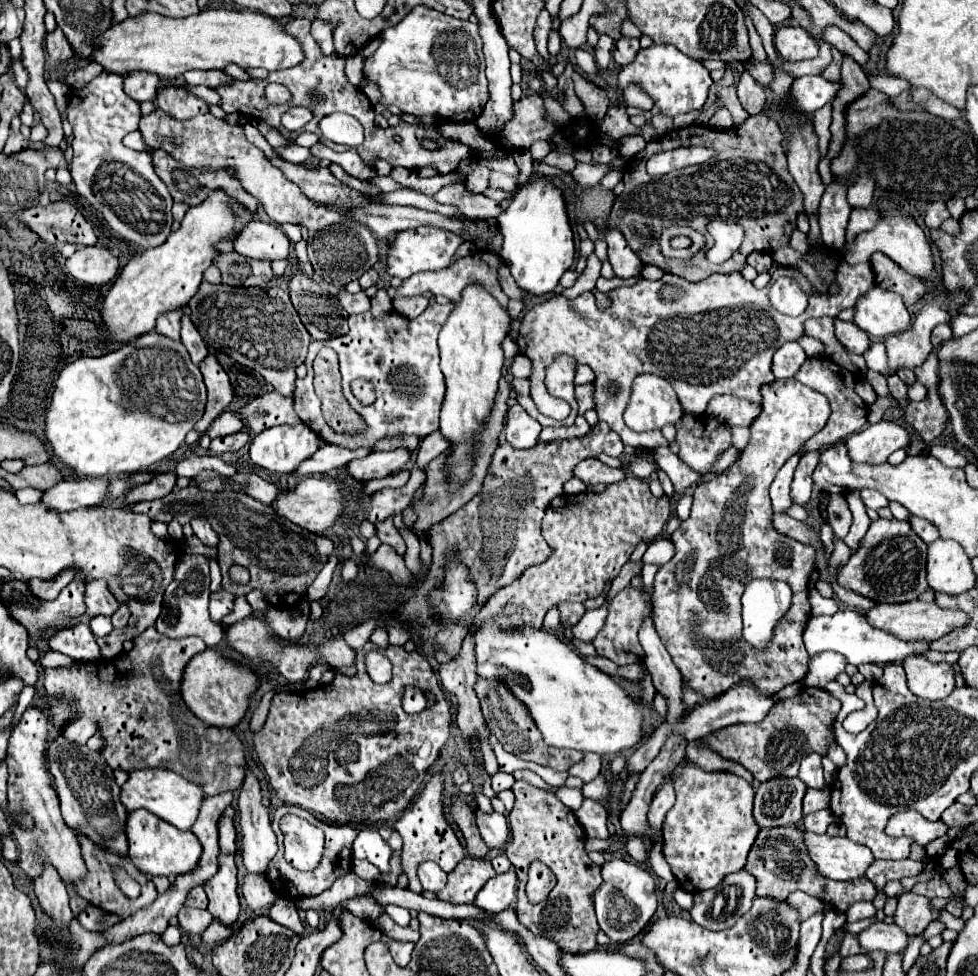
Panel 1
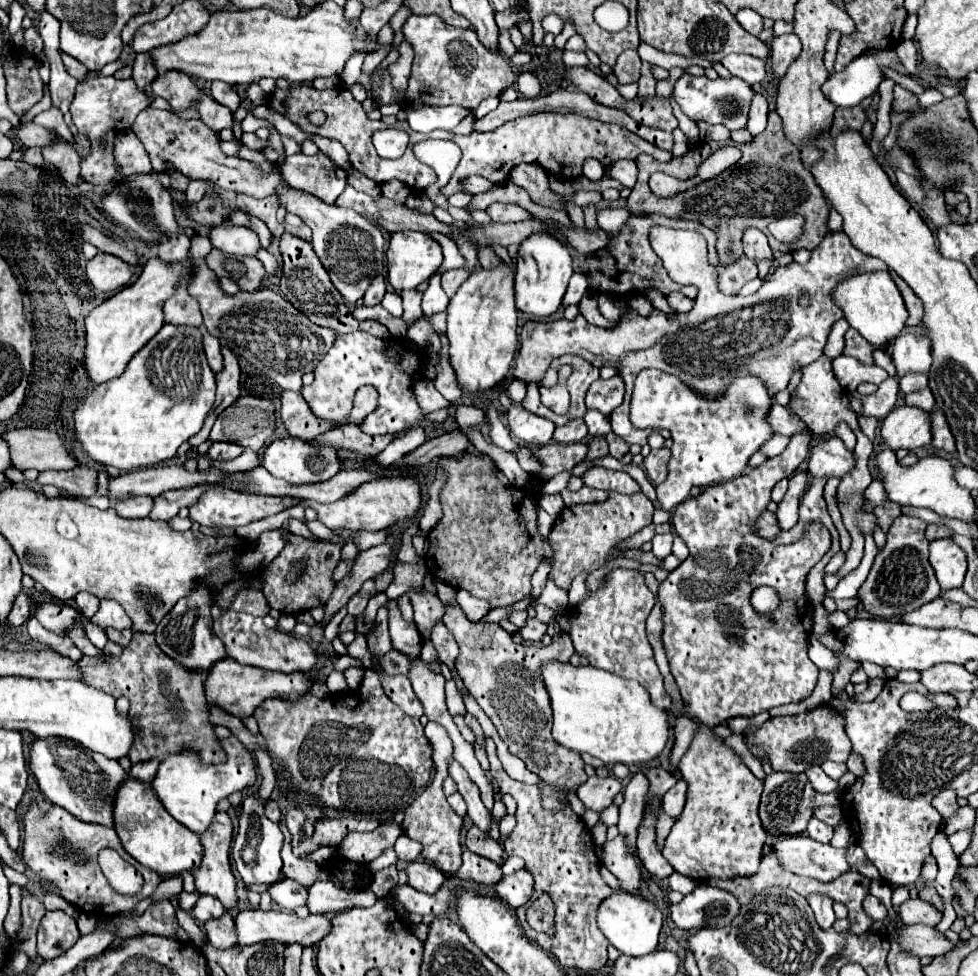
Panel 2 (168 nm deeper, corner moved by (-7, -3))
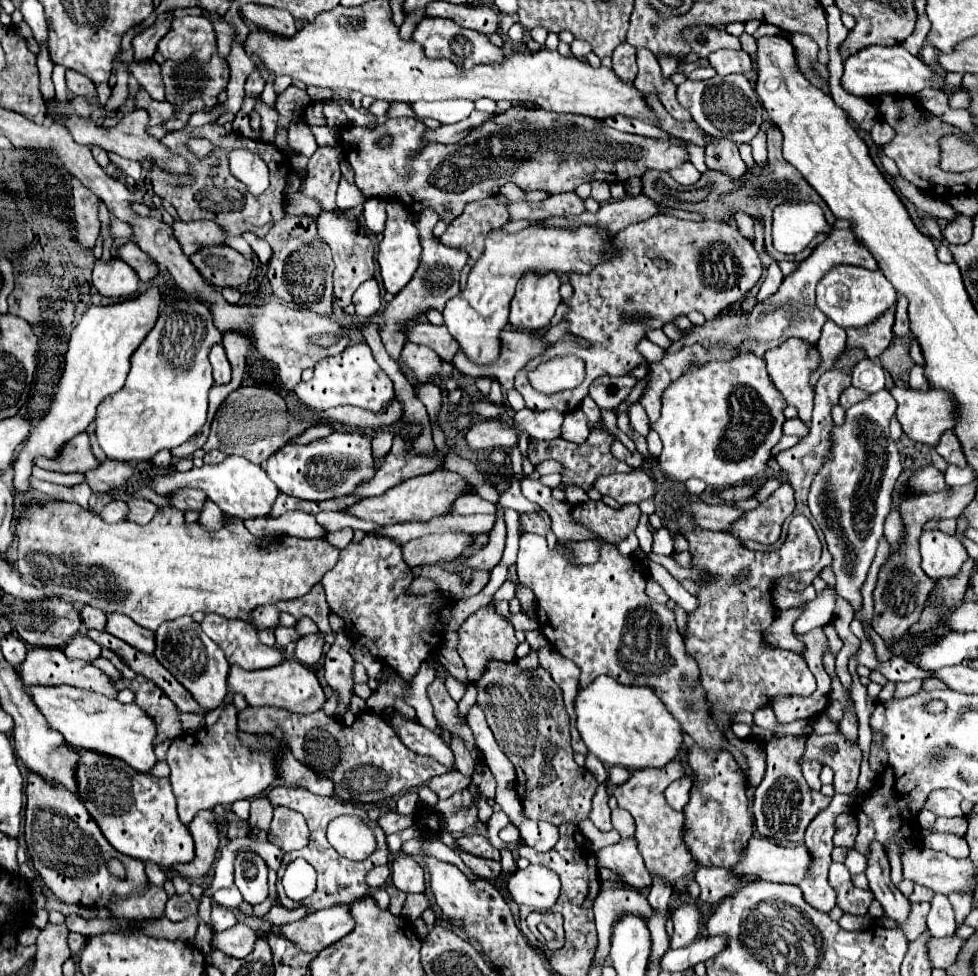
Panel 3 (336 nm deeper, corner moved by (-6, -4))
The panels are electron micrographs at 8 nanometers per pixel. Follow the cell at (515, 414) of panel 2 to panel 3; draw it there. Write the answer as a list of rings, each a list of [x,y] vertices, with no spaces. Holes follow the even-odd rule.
[[[521,409],[513,417],[513,425],[517,431],[527,433],[531,439],[557,439],[561,435],[563,413],[547,409],[547,411],[531,411]]]

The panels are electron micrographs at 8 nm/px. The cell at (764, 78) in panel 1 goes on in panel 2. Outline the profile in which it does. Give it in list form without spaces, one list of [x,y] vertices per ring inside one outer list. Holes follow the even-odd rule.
[[[730,54],[722,60],[722,64],[738,78],[748,82],[750,86],[766,80],[766,64],[758,58],[744,56],[744,54]]]

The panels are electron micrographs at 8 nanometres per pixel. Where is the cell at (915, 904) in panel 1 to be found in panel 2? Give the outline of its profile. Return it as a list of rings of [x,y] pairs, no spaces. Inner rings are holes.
[[[908,898],[898,908],[898,918],[902,924],[926,924],[936,926],[942,920],[942,910],[934,908],[934,904],[924,902],[922,898]]]

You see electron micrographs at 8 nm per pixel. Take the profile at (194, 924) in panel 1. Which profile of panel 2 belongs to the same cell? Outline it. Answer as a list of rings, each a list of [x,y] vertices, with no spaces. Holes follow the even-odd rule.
[[[226,912],[220,918],[208,920],[202,924],[208,942],[214,948],[228,948],[236,944],[236,932],[234,932],[234,918]]]

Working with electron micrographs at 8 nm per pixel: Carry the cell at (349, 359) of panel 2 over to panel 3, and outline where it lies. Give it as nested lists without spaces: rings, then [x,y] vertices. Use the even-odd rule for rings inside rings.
[[[367,343],[349,345],[343,353],[335,355],[335,357],[321,359],[315,365],[313,379],[301,381],[293,391],[295,391],[295,395],[299,397],[301,403],[305,403],[305,405],[309,405],[311,409],[317,409],[317,411],[327,411],[327,409],[337,407],[337,405],[357,405],[357,407],[363,407],[367,411],[377,413],[393,397],[391,379],[377,365]]]

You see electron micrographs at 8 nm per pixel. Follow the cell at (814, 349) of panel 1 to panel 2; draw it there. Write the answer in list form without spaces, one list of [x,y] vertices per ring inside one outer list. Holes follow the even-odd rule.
[[[840,318],[838,322],[834,323],[834,328],[828,336],[826,346],[824,346],[824,356],[828,358],[837,358],[843,354],[844,349],[844,334],[850,328],[846,318]]]

